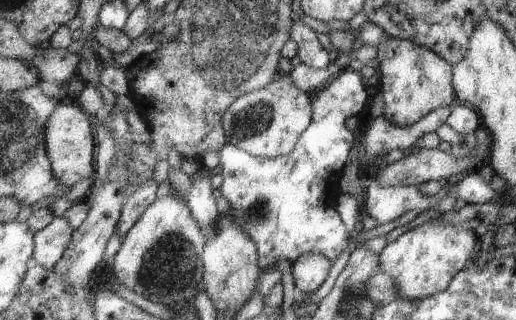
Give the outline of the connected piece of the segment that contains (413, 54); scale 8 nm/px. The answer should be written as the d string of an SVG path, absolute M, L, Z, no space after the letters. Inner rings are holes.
M387 34L376 52L379 62L377 79L385 105L382 117L392 124L414 126L436 108L454 107L458 103L454 90L454 67L441 55Z

